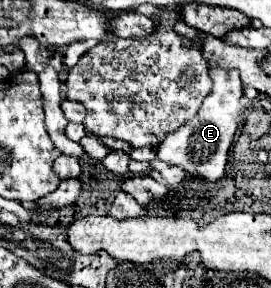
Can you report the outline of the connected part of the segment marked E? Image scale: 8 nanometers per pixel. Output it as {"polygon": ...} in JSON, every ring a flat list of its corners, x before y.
{"polygon":[[213,67,209,71,209,77,213,81,213,91,203,101,199,113,195,115,195,119,189,119,183,127,163,139,163,143,157,147,157,157,171,165,179,165,193,175,199,175,205,181,217,181,225,173,227,153,233,143,235,129,239,127,239,115,243,111,239,99,243,95,243,85,239,79,239,71,233,69]]}

